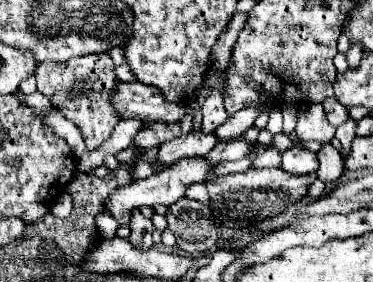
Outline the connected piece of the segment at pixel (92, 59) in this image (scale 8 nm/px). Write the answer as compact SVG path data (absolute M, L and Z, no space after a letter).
M102 52L100 56L78 56L64 64L38 64L36 80L38 90L52 90L48 96L52 106L60 108L60 112L80 128L88 152L100 148L100 144L112 136L114 126L120 122L120 114L112 104L120 80L114 74L114 62L108 52Z

